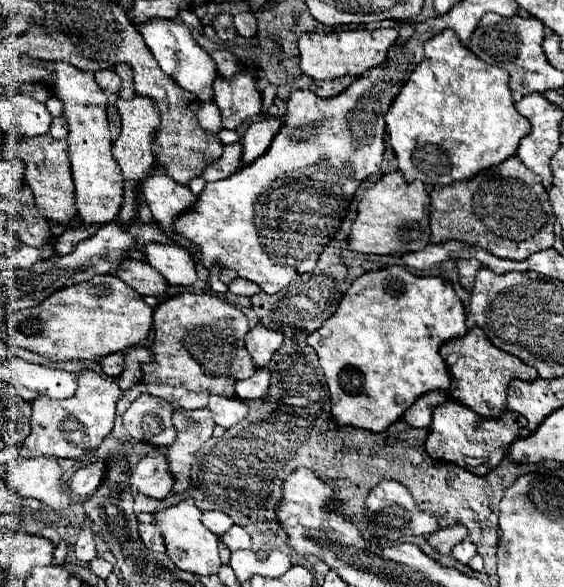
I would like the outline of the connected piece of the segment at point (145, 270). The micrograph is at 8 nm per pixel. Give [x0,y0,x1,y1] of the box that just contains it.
[115,259,169,297]

